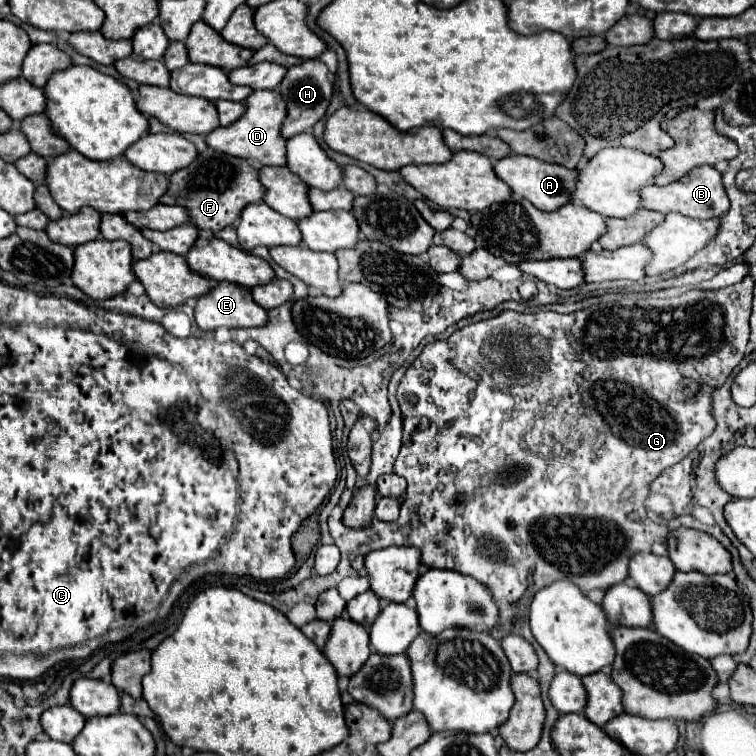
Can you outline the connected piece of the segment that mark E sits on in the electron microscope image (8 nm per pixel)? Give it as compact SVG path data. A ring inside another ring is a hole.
M218 282L208 294L200 296L194 308L196 324L204 332L224 328L250 328L266 324L266 310L256 306L250 290L238 284Z

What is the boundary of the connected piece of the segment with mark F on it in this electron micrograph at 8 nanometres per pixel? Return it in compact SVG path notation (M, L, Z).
M218 152L198 156L190 166L176 170L168 180L168 190L160 198L160 204L184 206L190 222L198 230L218 232L224 226L236 224L244 206L262 200L262 184L258 184L258 170L246 160L234 156L222 156Z

